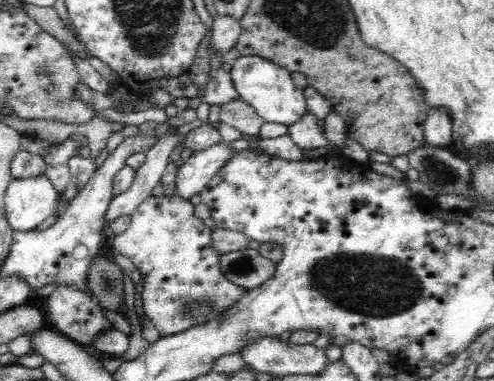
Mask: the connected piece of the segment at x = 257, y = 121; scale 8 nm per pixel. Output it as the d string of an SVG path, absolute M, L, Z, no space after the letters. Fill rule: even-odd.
M235 100L221 106L219 124L228 124L241 134L259 135L265 122L243 100Z

